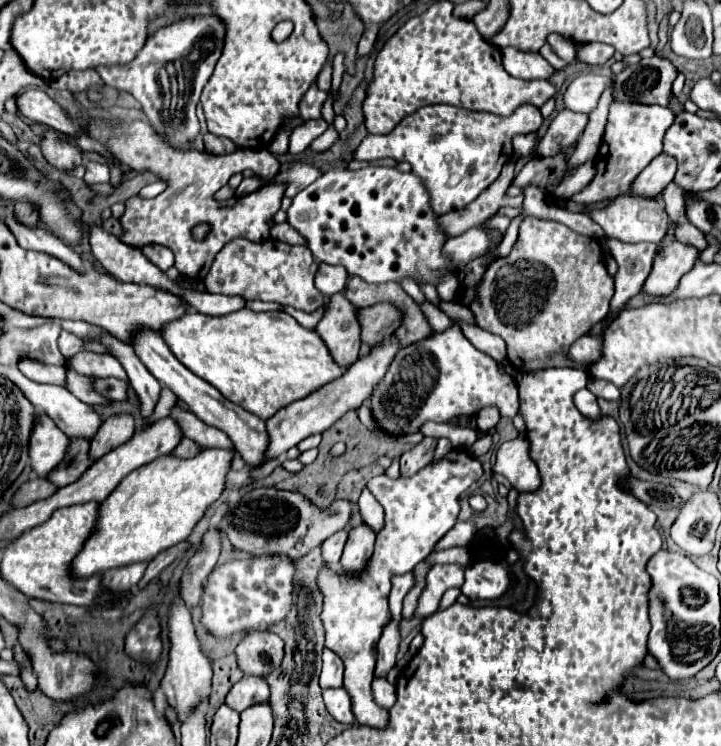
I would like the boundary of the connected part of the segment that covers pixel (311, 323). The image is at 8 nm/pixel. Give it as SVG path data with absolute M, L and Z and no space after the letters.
M285 306L283 308L283 312L285 314L289 314L289 316L293 316L303 328L315 328L317 326L317 322L319 322L319 316L323 314L323 308L319 308L317 312L313 312L313 314L305 314L305 312L299 312L299 310L295 310L295 308L289 308L289 306Z

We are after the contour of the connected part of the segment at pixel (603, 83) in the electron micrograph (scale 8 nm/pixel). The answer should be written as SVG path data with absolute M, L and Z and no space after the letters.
M581 74L581 76L577 76L567 86L567 90L563 94L565 108L571 110L571 112L589 114L597 106L599 96L607 88L607 84L609 84L607 76L599 76L599 74Z

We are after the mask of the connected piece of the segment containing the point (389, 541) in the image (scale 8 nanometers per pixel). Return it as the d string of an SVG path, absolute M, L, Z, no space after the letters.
M463 448L451 450L441 462L425 466L419 474L411 478L399 476L397 480L385 474L375 476L367 482L369 492L385 508L385 528L375 538L375 552L367 572L357 578L341 576L331 568L323 568L319 574L319 588L325 596L323 606L323 626L325 626L325 648L333 650L345 664L343 688L347 690L353 714L361 726L383 730L389 724L389 710L381 708L371 690L377 642L383 626L389 620L387 598L391 592L391 578L397 574L407 574L433 552L435 544L455 526L459 516L459 494L465 492L473 482L483 476L483 466L477 458L469 456Z

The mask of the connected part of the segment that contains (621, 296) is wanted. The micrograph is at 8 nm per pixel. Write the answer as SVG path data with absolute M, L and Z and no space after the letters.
M620 241L606 243L606 246L619 264L619 272L615 276L615 296L607 314L609 320L609 316L619 316L627 308L627 302L641 292L643 280L647 280L647 272L651 272L657 246L647 242L627 246Z

